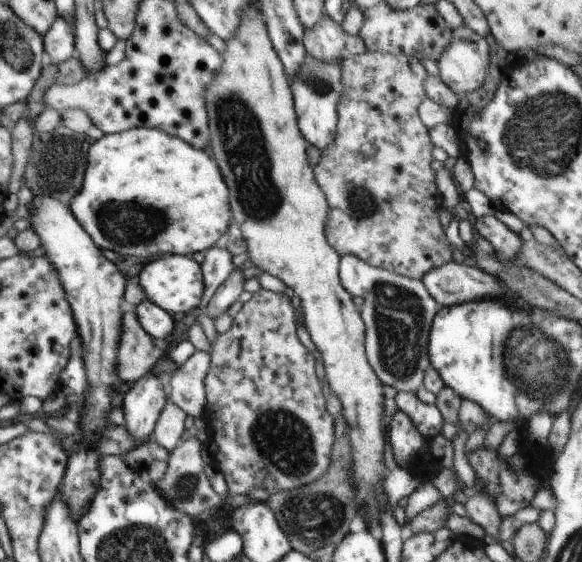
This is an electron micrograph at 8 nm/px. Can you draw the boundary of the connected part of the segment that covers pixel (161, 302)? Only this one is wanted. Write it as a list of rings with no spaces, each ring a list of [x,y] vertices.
[[[166,254],[160,256],[158,260],[149,261],[142,268],[139,277],[139,285],[144,290],[147,299],[173,317],[178,313],[188,314],[200,306],[204,293],[201,264],[197,264],[186,255]]]

